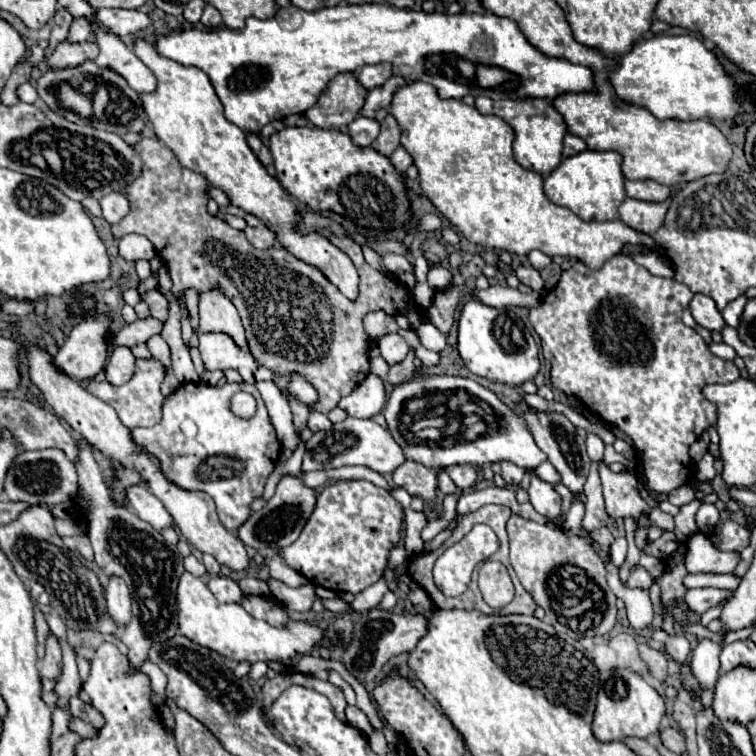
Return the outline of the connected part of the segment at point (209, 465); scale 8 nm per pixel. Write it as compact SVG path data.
M206 382L180 384L162 406L162 420L152 428L134 428L132 438L160 458L162 470L180 488L202 490L216 502L216 512L226 530L236 530L250 516L250 502L262 496L266 478L282 450L266 404L252 388L258 410L252 418L240 418L230 410L230 398L238 384L210 386Z

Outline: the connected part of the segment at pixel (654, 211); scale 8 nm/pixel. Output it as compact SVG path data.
M672 196L666 198L664 202L644 202L636 198L626 198L620 204L618 214L624 224L652 236L664 224L664 216L670 204L672 204Z

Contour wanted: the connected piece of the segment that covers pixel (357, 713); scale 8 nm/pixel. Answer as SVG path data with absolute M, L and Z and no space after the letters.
M356 706L346 708L346 718L348 718L350 726L358 728L358 730L360 730L360 732L364 732L366 736L370 736L370 734L374 732L374 728L372 728L372 724L370 724L368 716L366 716L366 714L364 714L360 708L356 708Z

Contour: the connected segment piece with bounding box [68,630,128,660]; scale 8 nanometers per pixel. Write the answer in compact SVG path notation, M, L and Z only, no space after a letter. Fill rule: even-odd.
M68 630L68 642L74 648L74 652L80 654L80 656L84 656L86 660L94 658L94 654L96 654L96 650L98 650L98 646L102 642L116 644L122 654L128 652L128 648L116 636L112 636L112 634L100 634L100 632L92 632L92 630L84 630L84 632L72 632L72 630Z

